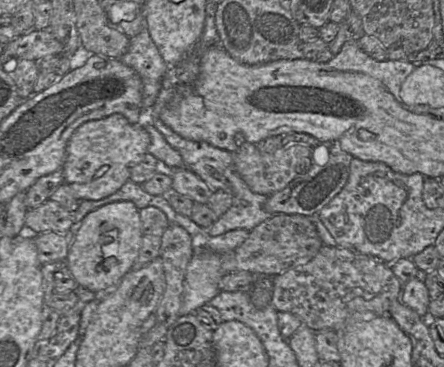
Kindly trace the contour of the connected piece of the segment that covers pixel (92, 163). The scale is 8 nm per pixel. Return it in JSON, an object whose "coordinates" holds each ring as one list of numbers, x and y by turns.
{"coordinates":[[123,115,90,120,71,135,63,165,65,183,80,200,100,200,116,193,129,179,132,168,148,152,150,136,141,124,131,124]]}

